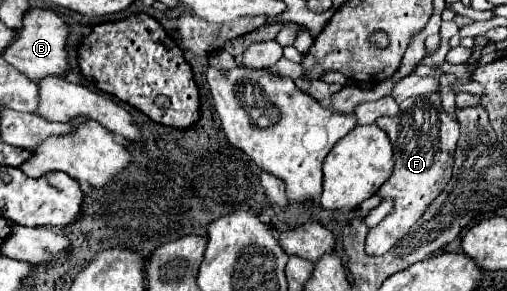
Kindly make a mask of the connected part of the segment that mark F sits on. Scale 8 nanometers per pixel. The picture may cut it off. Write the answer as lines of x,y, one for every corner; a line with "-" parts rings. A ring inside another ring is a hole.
439,93
409,97
399,107
401,113
397,117
377,119
377,125
391,139
393,157
395,157
393,175
377,195
381,195
383,199
393,199
395,209
377,227
369,229
365,245
367,255
387,253
395,245
395,241
409,231
409,227
421,217
421,211
425,211
425,207
437,197
437,193
443,191
445,183
451,179
453,151
459,139
459,125
455,117
443,111

